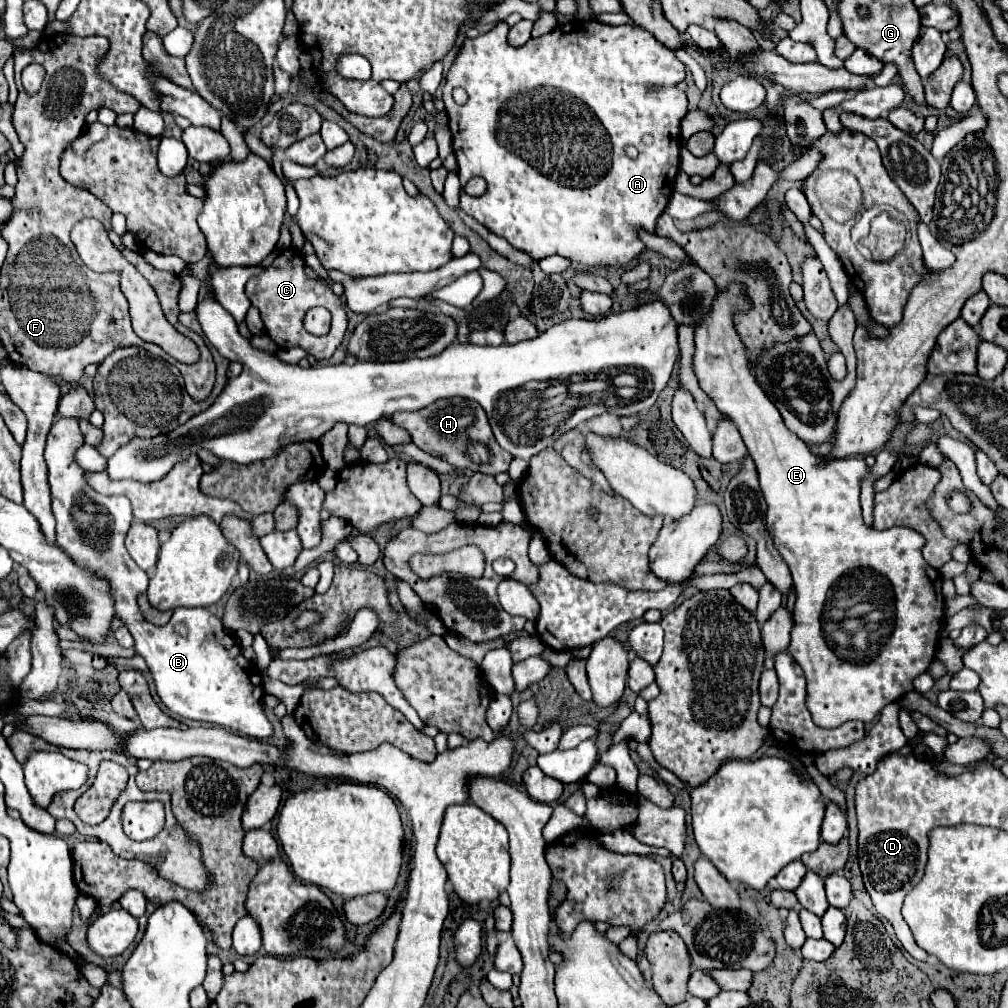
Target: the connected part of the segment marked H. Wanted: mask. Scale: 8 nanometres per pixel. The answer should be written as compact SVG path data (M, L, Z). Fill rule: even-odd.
M466 398L436 400L434 404L414 412L396 412L390 420L392 424L398 424L400 428L404 428L420 450L432 456L442 456L454 468L496 476L500 472L506 472L510 466L512 456L498 446L490 430L484 408L472 400L466 400Z

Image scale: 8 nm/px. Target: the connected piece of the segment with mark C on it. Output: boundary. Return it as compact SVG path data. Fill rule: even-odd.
M284 250L282 254L276 256L276 260L268 268L264 268L258 276L252 276L246 282L246 294L248 294L250 302L260 310L268 336L282 350L300 346L300 348L308 350L316 360L324 360L334 354L334 350L340 346L340 342L346 334L347 315L340 297L335 295L324 282L314 282L314 280L306 278L304 258L300 254L296 254L294 250ZM264 280L266 280L266 286L264 286ZM312 306L326 306L332 314L332 328L326 336L308 334L302 326L302 318L304 318L306 310Z

